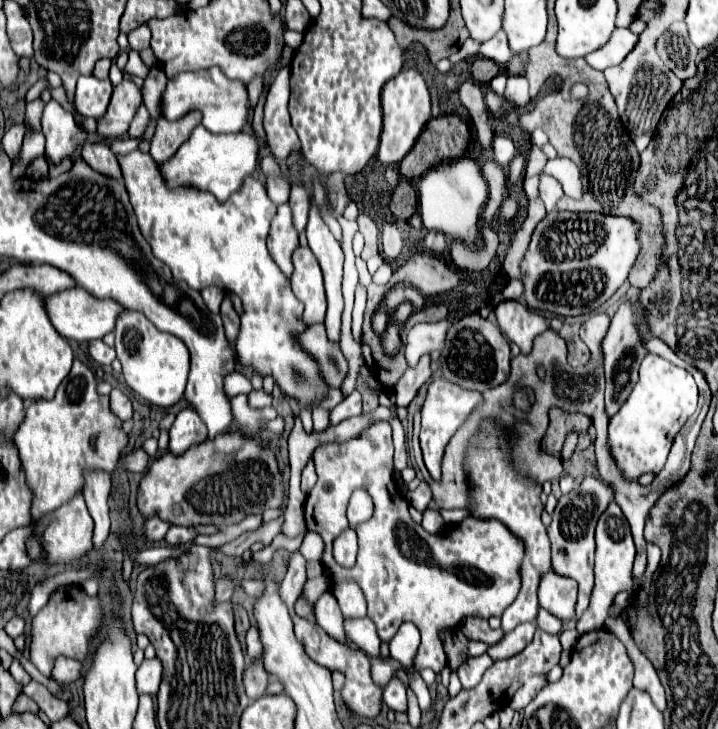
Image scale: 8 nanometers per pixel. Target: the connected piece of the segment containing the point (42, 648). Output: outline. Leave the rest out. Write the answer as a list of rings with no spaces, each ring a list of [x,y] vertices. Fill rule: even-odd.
[[[79,584],[62,585],[50,595],[49,602],[35,616],[35,640],[37,650],[31,650],[31,662],[45,674],[51,674],[53,660],[57,656],[69,656],[75,660],[85,660],[89,656],[89,640],[101,624],[101,608],[97,598],[83,594]]]

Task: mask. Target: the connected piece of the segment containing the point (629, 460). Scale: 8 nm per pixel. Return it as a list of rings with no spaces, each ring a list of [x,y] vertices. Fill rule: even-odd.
[[[649,354],[639,368],[639,382],[623,408],[609,422],[609,446],[613,458],[629,478],[659,472],[667,460],[671,442],[697,408],[697,384],[693,376],[669,360]]]

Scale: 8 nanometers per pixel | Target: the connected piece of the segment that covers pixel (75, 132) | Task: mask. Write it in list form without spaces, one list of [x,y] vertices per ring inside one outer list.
[[[49,100],[45,104],[41,126],[43,126],[43,134],[47,138],[45,154],[53,162],[61,162],[65,156],[71,156],[75,152],[75,148],[83,142],[100,143],[105,141],[97,133],[87,132],[87,136],[85,136],[85,132],[81,132],[75,126],[73,114],[67,112],[57,100]]]

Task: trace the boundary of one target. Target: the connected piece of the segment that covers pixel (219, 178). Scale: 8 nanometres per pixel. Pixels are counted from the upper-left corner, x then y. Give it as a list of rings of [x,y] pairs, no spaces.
[[[197,126],[191,132],[191,138],[179,148],[173,160],[159,164],[161,174],[167,178],[169,186],[193,184],[195,188],[207,190],[217,196],[217,200],[227,200],[233,192],[239,192],[245,178],[251,176],[259,166],[259,142],[253,134],[233,134],[217,136],[207,132],[203,126]]]

